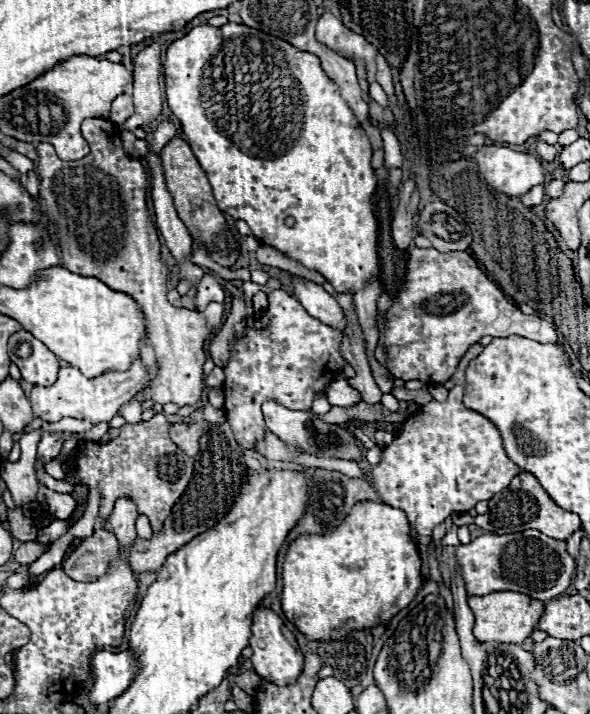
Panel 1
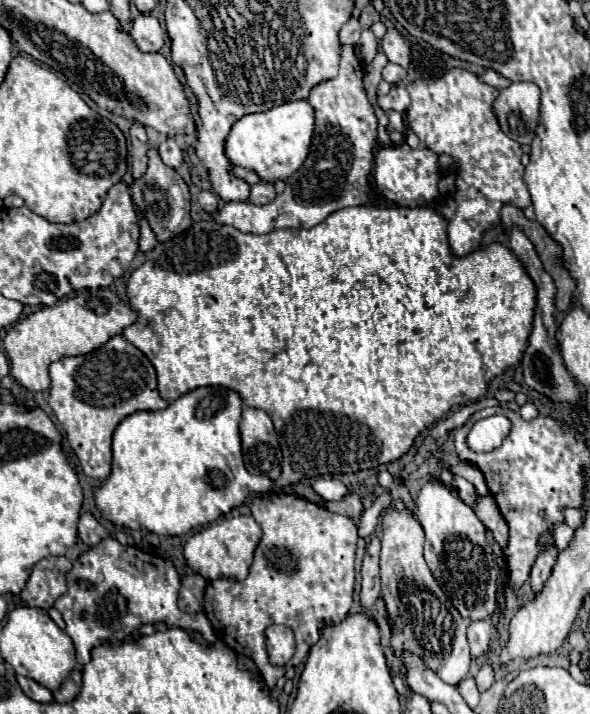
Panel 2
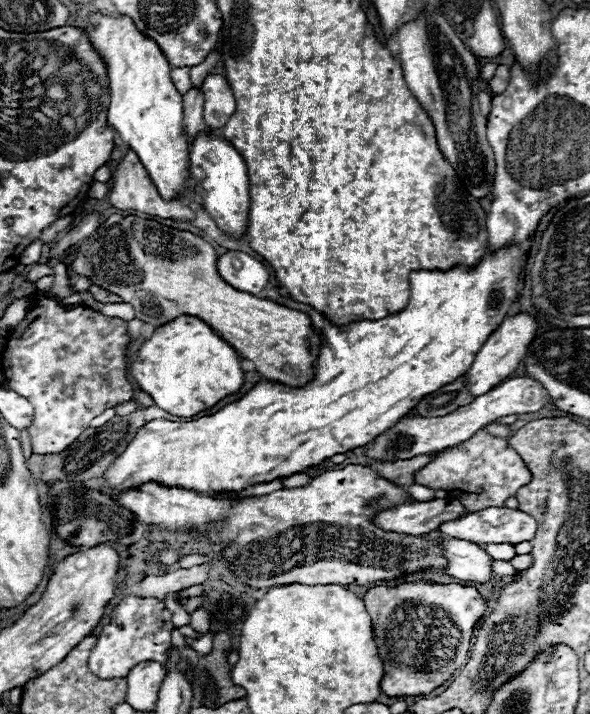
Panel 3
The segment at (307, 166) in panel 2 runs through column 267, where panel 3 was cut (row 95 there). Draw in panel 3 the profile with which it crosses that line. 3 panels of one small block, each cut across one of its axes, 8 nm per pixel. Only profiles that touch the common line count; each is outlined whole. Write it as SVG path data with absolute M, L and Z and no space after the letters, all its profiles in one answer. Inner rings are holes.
M220 74L206 76L204 84L204 122L210 130L218 130L236 110L236 100L230 84Z

